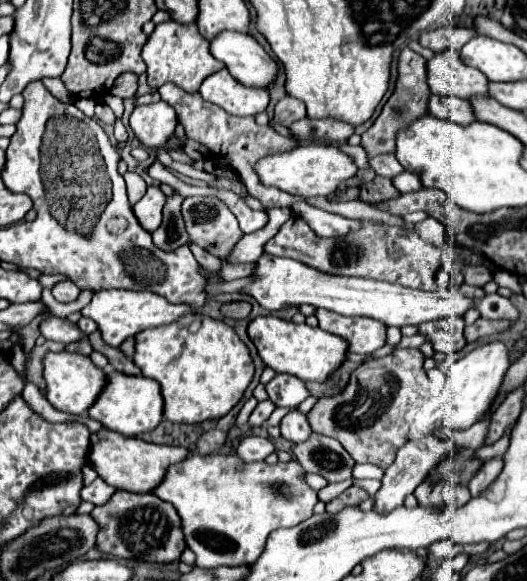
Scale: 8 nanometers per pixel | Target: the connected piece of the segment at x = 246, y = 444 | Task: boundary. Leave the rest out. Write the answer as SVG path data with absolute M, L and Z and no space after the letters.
M244 436L236 448L236 456L242 462L258 462L274 452L274 444L262 436Z

